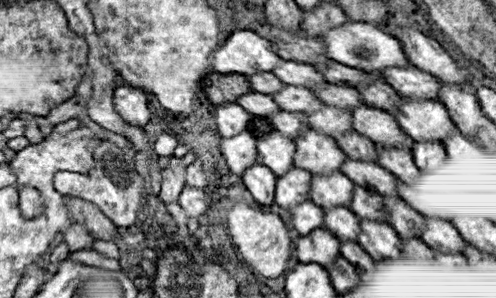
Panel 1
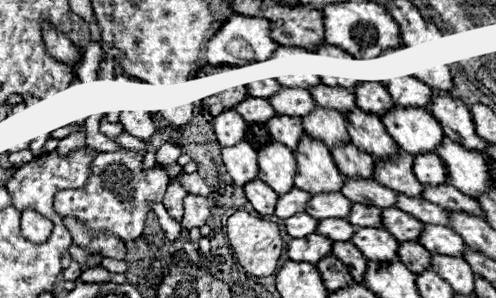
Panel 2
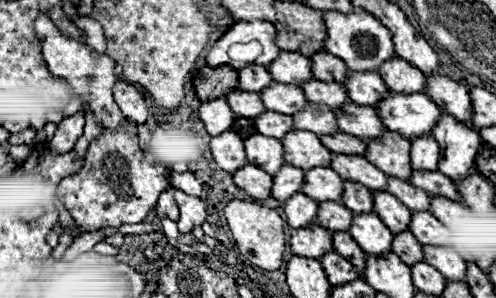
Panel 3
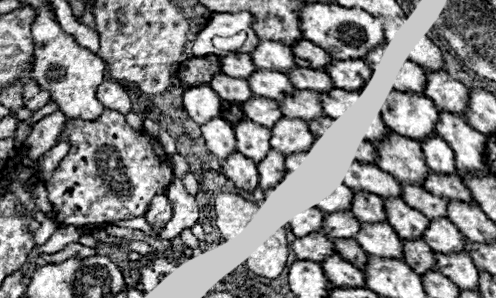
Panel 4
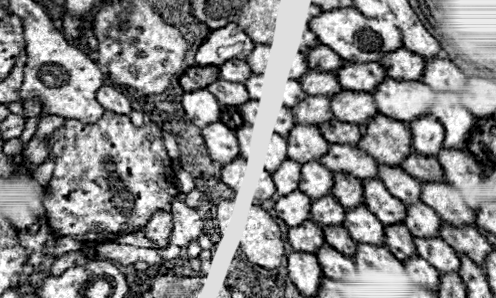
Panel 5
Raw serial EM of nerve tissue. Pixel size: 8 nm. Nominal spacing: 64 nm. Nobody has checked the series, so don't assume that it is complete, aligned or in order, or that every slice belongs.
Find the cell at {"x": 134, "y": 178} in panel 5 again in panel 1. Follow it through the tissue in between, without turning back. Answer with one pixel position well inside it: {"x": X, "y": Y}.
{"x": 115, "y": 186}

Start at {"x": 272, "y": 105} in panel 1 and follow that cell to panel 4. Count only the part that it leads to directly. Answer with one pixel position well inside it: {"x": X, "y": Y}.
{"x": 233, "y": 90}

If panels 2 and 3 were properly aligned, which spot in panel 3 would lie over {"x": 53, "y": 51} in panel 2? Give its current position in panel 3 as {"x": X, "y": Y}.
{"x": 55, "y": 60}

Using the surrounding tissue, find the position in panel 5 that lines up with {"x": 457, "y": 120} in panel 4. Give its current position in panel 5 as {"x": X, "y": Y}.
{"x": 457, "y": 108}

